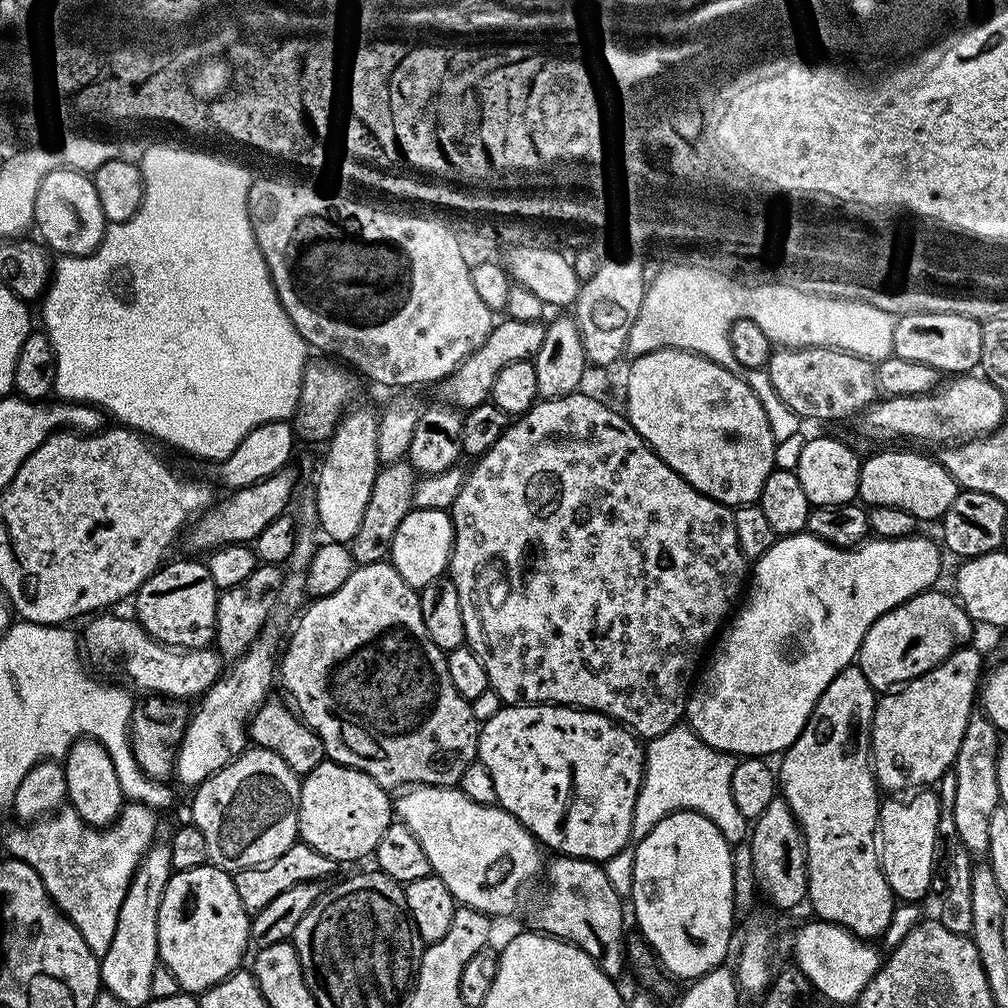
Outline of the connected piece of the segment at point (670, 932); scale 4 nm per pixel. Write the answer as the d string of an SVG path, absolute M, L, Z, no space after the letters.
M687 810L666 813L641 840L635 841L630 912L636 915L639 935L669 977L677 976L683 982L691 982L727 961L724 959L732 944L732 916L735 911L732 853L733 845L728 843L722 830L710 822L710 818L701 812Z

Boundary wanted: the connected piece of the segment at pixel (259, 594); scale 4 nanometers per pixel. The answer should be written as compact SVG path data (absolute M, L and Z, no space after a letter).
M260 564L246 578L246 582L238 582L238 586L230 586L220 592L216 607L216 639L214 647L225 661L235 662L256 639L264 625L273 619L272 611L276 608L276 600L281 599L282 587L286 576L274 564Z

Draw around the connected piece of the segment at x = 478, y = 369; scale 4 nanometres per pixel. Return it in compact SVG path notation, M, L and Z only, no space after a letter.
M507 318L501 319L491 330L480 346L468 355L462 363L442 381L443 399L460 410L467 410L485 403L492 395L494 378L502 366L510 366L510 362L532 360L542 345L545 325L531 320L518 322Z

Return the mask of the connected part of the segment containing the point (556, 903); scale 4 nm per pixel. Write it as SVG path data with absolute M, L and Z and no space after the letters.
M557 855L556 860L547 861L548 893L540 912L528 916L527 927L545 936L555 936L573 944L589 956L607 976L620 978L626 972L626 950L624 934L625 901L614 894L610 878L606 878L603 867L597 861L583 860L577 856Z

